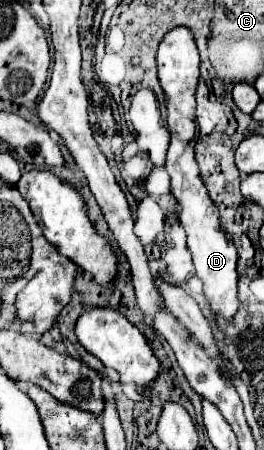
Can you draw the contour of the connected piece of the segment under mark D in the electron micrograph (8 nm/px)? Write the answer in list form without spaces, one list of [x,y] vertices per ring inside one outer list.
[[[177,26],[169,30],[157,52],[157,66],[159,66],[159,82],[165,90],[165,96],[169,100],[169,116],[167,126],[171,130],[171,144],[167,152],[165,170],[171,176],[171,190],[173,196],[183,206],[183,212],[179,216],[181,226],[187,232],[187,246],[193,254],[195,274],[203,282],[203,294],[209,302],[209,310],[215,318],[223,318],[225,324],[231,324],[233,316],[239,310],[239,298],[237,298],[237,250],[233,242],[227,240],[225,232],[219,224],[219,212],[215,204],[211,202],[205,186],[199,178],[199,168],[193,154],[195,144],[195,88],[199,80],[199,52],[195,44],[193,30],[187,26]]]

